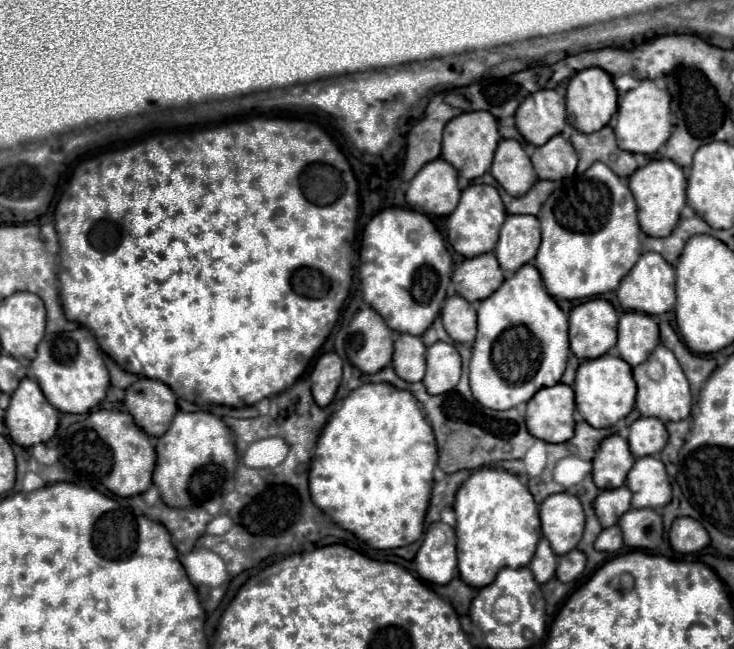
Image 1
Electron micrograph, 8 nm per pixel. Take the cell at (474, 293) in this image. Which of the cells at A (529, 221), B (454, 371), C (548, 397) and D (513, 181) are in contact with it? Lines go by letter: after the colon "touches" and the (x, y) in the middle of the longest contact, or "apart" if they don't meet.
A: touches (499, 263)
B: apart
C: apart
D: apart

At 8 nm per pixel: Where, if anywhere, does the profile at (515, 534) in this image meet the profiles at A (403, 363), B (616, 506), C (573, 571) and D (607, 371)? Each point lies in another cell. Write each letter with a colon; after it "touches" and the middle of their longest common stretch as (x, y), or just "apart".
A: apart
B: apart
C: apart
D: apart

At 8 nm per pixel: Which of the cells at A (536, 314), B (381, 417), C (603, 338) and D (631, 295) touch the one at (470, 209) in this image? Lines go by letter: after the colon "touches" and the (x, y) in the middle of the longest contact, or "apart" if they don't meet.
A: apart
B: apart
C: apart
D: apart

